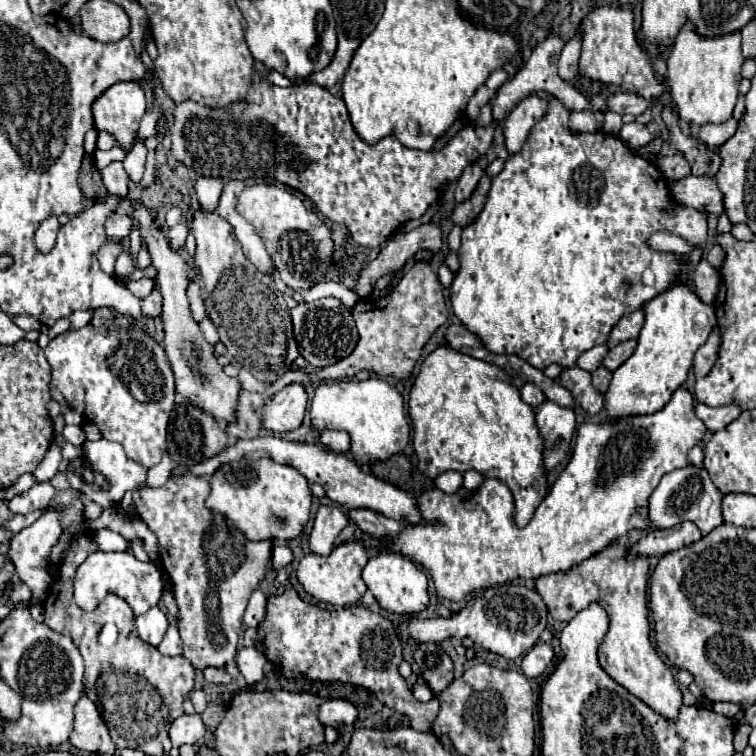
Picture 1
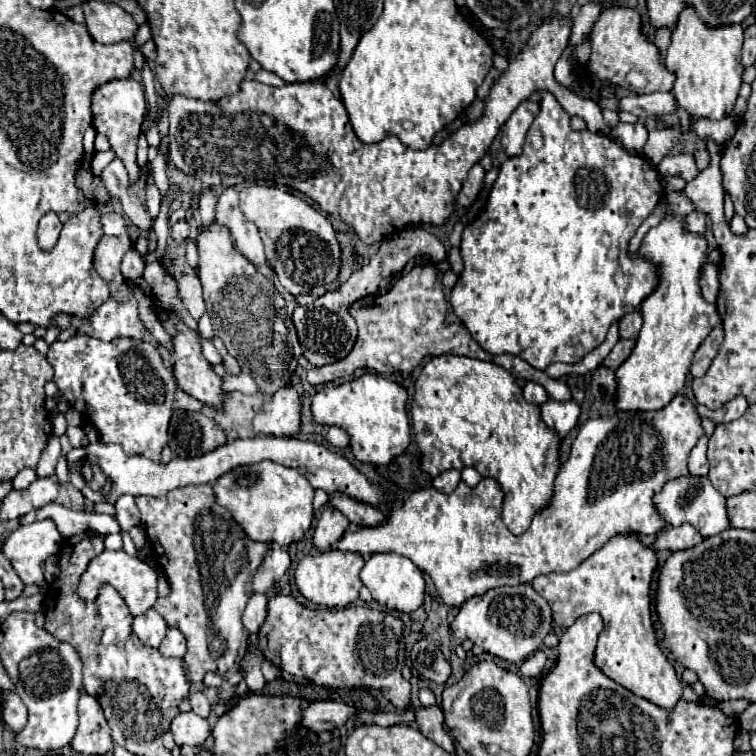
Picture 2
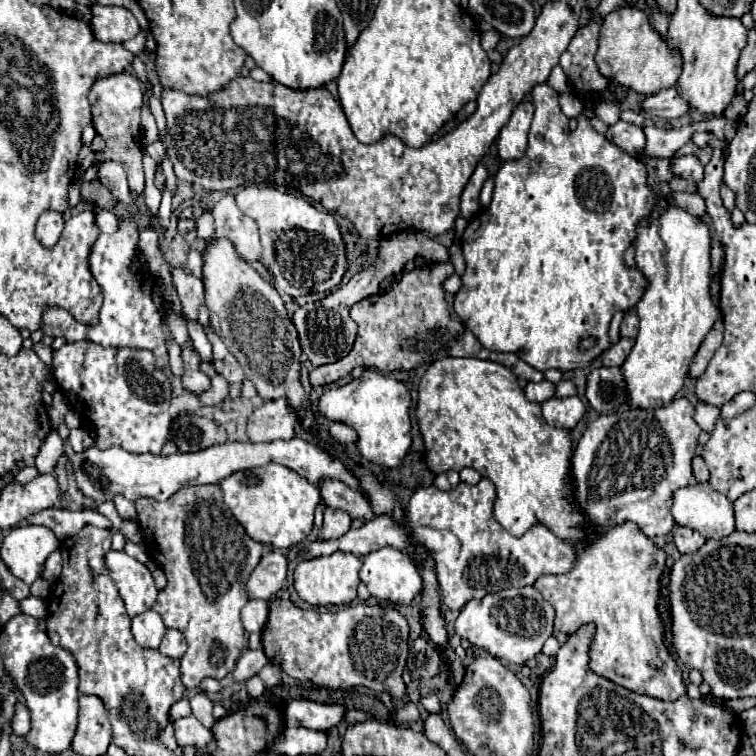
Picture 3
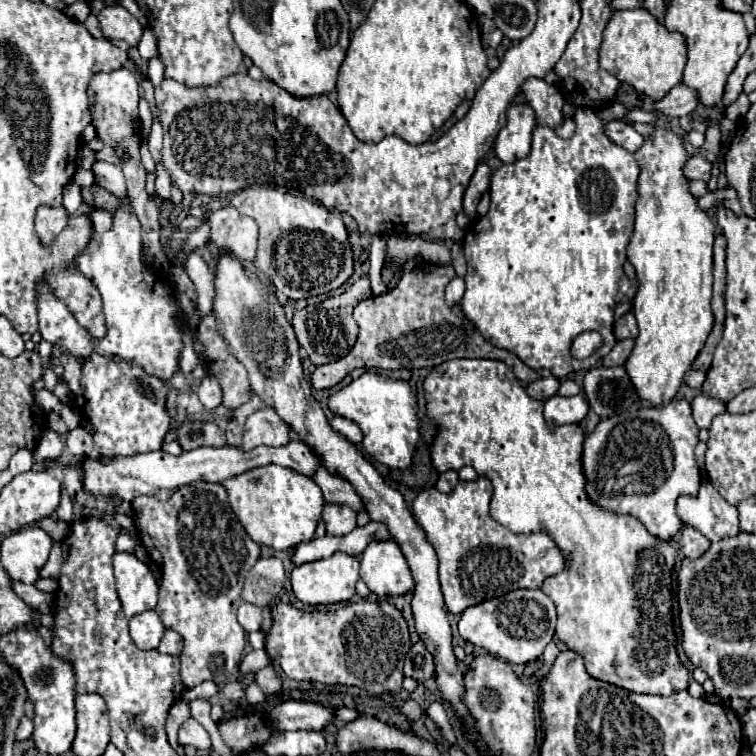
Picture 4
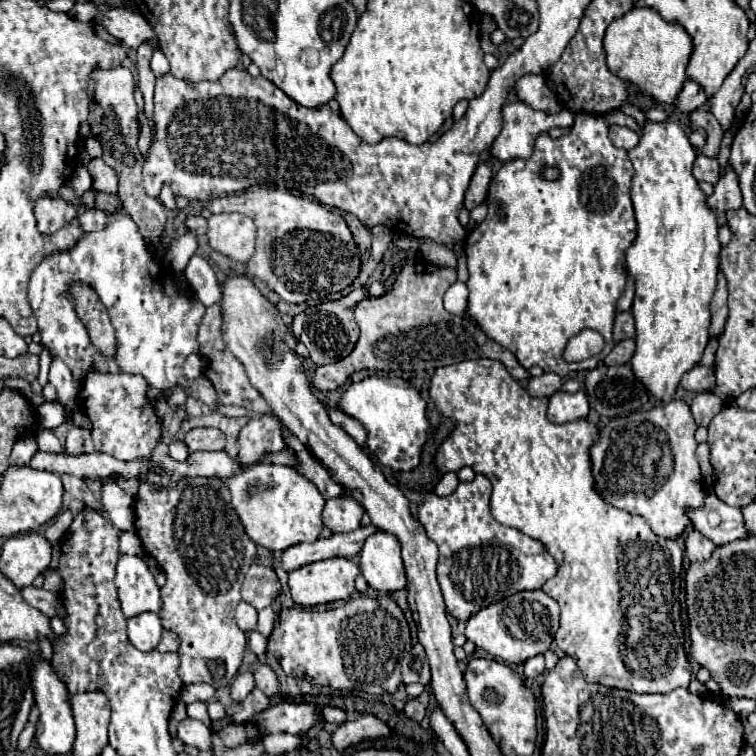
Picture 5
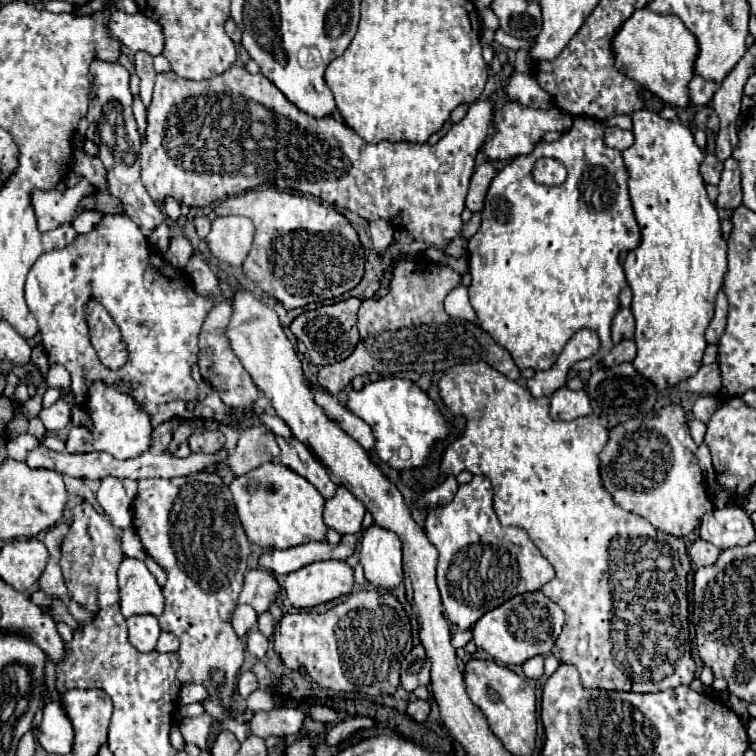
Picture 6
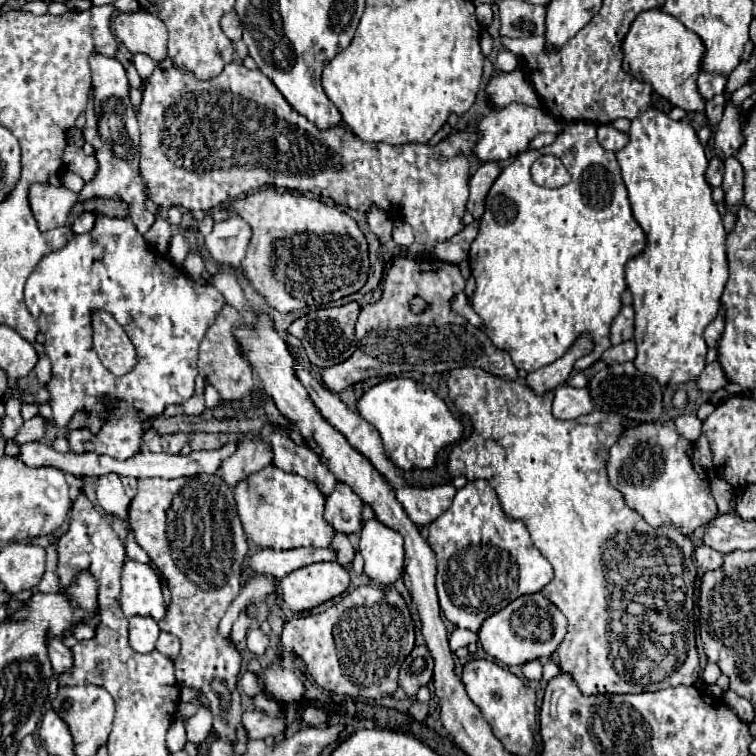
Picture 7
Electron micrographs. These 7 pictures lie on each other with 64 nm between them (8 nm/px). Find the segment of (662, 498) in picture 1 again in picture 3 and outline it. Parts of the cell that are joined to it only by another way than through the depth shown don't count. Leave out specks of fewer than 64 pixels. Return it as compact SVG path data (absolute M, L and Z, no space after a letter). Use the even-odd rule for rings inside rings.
M710 482L676 490L672 516L680 526L694 528L708 540L720 540L736 530L732 502L714 490Z

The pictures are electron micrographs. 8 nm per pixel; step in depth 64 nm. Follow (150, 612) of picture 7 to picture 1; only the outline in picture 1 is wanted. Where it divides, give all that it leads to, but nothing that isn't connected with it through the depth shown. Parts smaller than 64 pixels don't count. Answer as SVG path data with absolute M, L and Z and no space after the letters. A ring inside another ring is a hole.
M130 550L126 552L96 552L80 564L74 580L74 598L82 610L94 610L104 594L114 592L124 598L136 616L148 612L152 606L158 604L162 596L162 578L160 570L152 562L140 562L134 558Z

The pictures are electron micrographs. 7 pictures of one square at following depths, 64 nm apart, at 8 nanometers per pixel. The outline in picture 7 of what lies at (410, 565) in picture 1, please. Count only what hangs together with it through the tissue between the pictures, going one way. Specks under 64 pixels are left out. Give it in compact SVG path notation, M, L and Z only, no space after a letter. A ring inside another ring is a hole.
M372 518L368 522L364 522L362 526L362 536L360 536L360 554L364 558L364 572L370 580L390 586L396 582L396 578L402 576L402 568L404 568L404 538L400 536L400 532L384 526L380 520Z

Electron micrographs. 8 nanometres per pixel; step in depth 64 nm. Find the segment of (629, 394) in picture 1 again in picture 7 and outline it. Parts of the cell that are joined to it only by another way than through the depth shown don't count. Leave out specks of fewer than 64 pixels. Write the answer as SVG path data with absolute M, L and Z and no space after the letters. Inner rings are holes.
M648 108L632 120L628 130L628 144L616 152L628 198L636 222L646 232L646 250L626 264L626 284L632 292L632 306L636 312L638 356L636 368L650 374L660 386L678 386L698 380L706 368L708 346L704 342L704 328L718 316L720 298L728 280L726 264L726 232L722 218L712 200L712 188L706 182L706 152L698 140L696 130L688 122L676 122L658 108Z

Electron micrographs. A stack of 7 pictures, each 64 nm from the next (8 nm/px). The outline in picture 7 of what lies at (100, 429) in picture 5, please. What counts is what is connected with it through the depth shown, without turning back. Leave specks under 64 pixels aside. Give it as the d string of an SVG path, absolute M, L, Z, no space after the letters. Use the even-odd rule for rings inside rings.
M126 402L114 404L116 414L106 414L108 422L96 436L96 454L108 454L116 460L126 460L140 450L144 426L138 412Z

